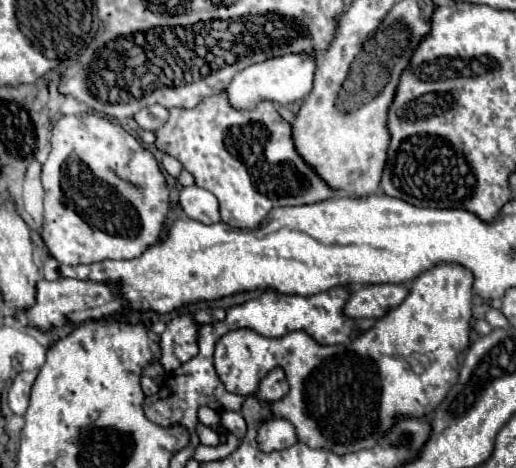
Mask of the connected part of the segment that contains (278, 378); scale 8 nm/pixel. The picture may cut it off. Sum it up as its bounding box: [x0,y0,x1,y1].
[255,368,289,401]

